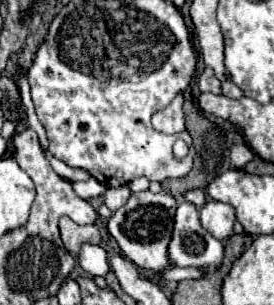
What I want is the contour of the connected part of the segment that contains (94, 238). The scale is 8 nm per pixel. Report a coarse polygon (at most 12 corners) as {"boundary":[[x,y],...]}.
{"boundary":[[69,216],[59,220],[61,240],[71,256],[81,244],[101,242],[95,224],[81,226]]}

